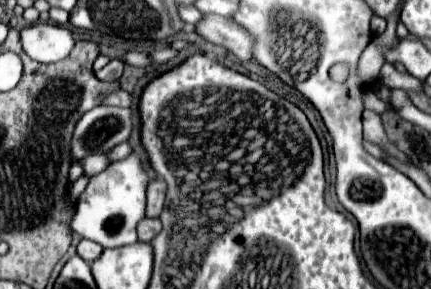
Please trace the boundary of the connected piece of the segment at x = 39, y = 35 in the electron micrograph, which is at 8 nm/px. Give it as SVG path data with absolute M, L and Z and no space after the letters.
M36 22L20 30L20 42L24 52L36 62L60 62L70 54L74 46L72 32L64 26Z

